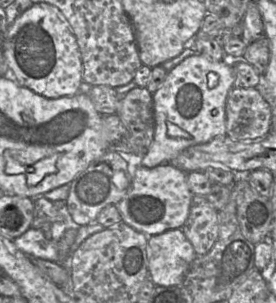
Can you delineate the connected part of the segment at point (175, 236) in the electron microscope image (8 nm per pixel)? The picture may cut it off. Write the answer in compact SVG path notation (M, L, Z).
M182 229L148 236L148 276L155 285L181 286L196 256Z

